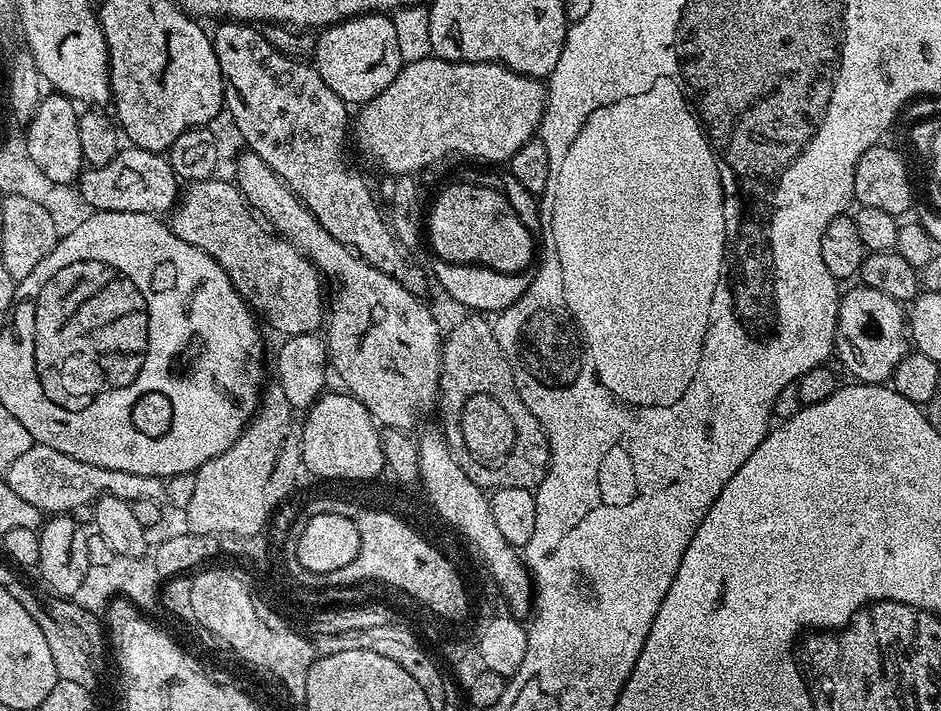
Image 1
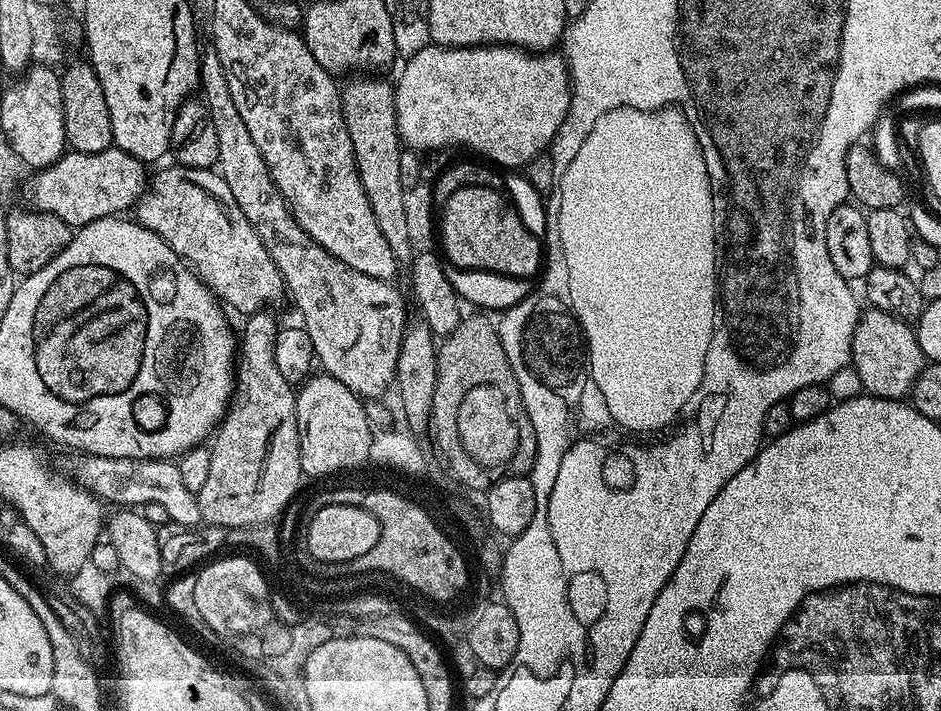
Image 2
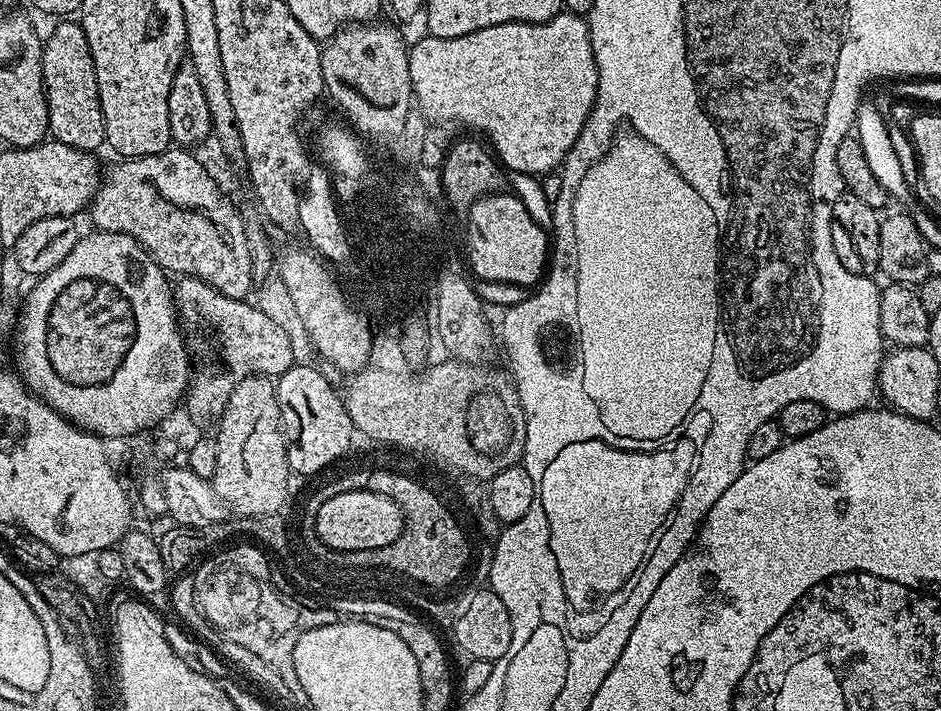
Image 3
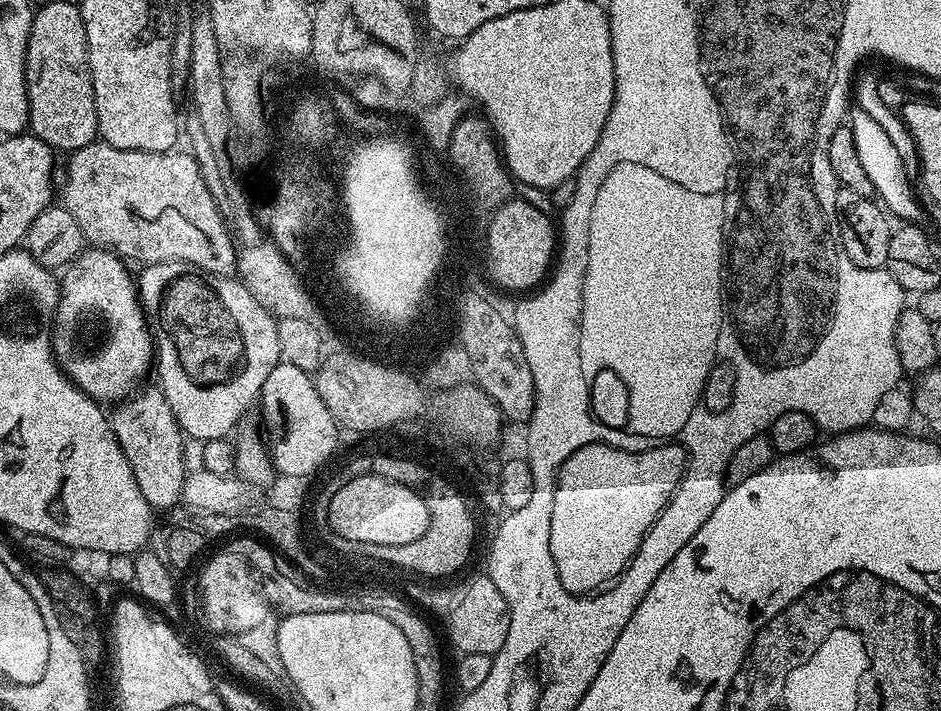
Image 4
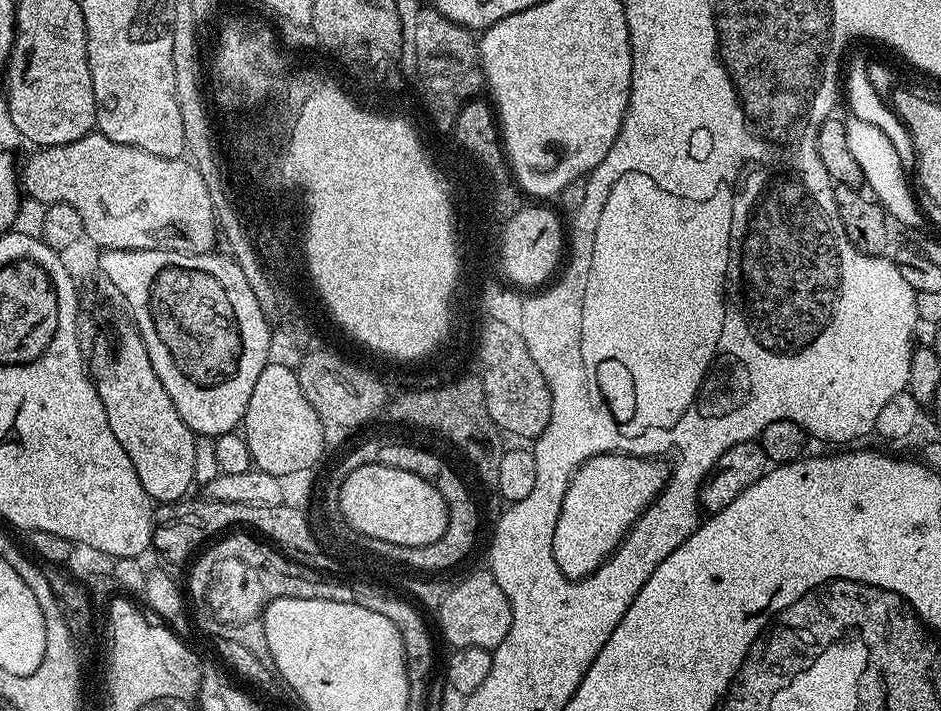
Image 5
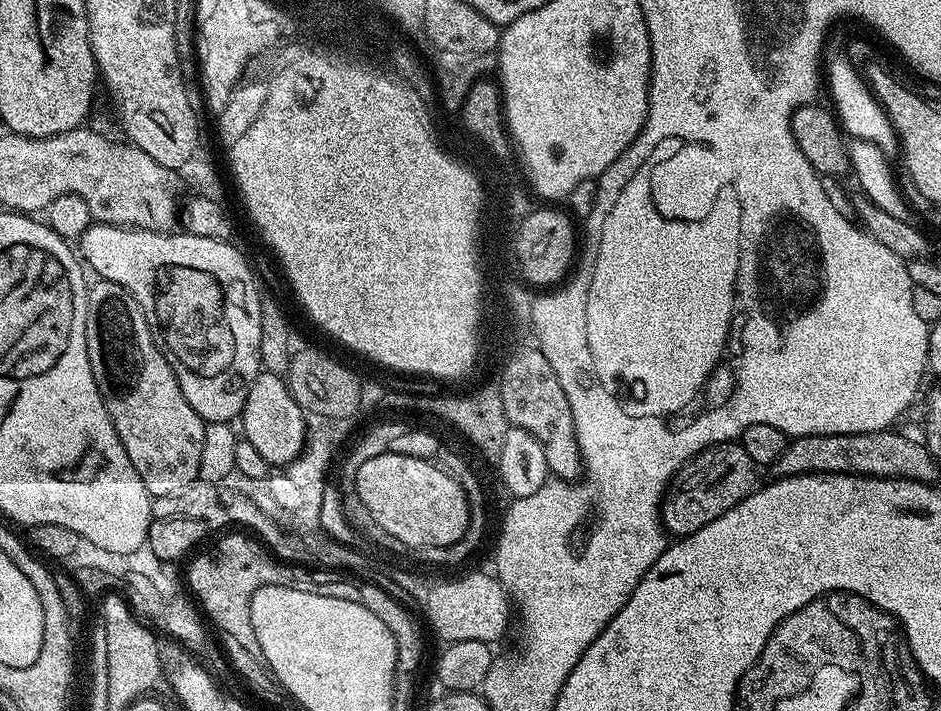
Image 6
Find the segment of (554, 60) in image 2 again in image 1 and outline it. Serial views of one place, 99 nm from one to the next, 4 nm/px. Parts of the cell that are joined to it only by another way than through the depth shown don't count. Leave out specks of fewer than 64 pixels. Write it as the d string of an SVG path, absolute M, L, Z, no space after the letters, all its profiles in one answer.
M431 55L418 62L410 62L400 69L398 78L378 94L369 104L363 105L360 112L354 116L354 144L360 147L360 152L364 156L369 156L378 167L384 172L392 172L393 177L416 174L426 167L440 162L443 156L448 156L451 152L457 152L460 156L473 156L476 160L502 160L508 162L514 153L520 150L524 143L533 139L537 135L540 127L540 119L544 116L544 101L546 99L546 88L535 76L523 76L514 70L510 70L501 64L487 64L486 62L454 62L453 60L439 60Z

